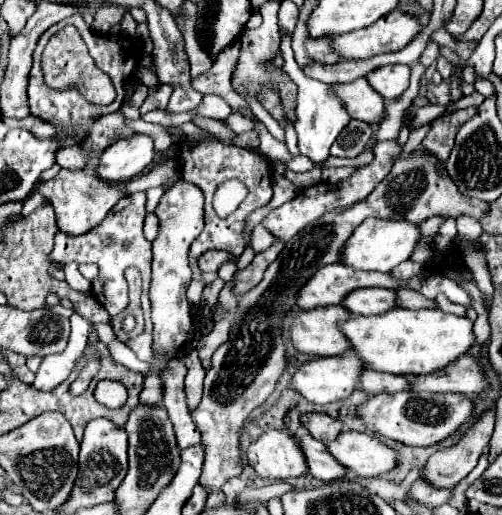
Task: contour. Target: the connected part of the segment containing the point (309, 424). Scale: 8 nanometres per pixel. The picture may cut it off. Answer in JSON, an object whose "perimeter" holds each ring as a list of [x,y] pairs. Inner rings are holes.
{"perimeter":[[[309,413],[309,415],[303,415],[301,417],[301,423],[309,429],[311,437],[323,441],[325,445],[329,441],[335,441],[335,437],[343,429],[343,423],[339,419],[333,419],[329,415],[325,415],[325,413]]]}

